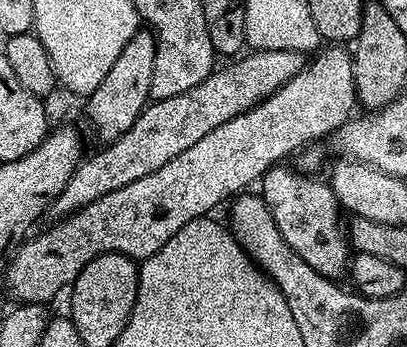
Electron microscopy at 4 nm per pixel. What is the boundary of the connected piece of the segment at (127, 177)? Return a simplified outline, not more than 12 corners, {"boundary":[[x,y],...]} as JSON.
{"boundary":[[255,49],[148,102],[88,154],[50,214],[161,169],[293,81],[298,51]]}

